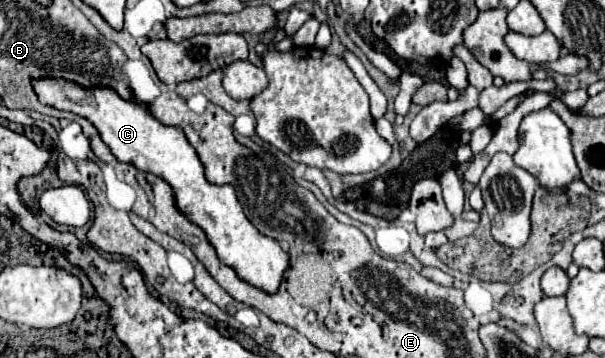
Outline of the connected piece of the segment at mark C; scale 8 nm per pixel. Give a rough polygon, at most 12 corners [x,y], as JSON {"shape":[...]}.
{"shape":[[32,79],[118,161],[162,177],[240,279],[278,291],[288,253],[206,181],[180,127],[112,87]]}

